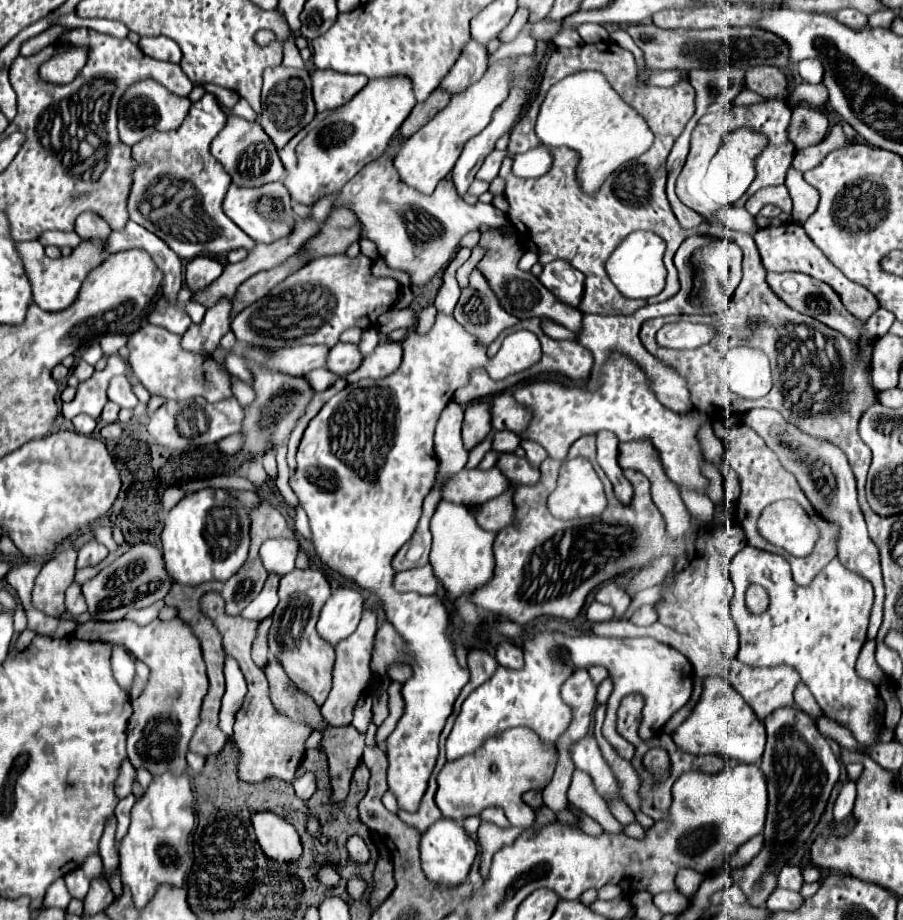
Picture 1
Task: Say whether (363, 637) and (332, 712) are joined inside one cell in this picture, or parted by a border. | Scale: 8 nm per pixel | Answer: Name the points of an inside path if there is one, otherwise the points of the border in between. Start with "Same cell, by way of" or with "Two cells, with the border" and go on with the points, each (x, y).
Same cell, by way of (359, 677)

